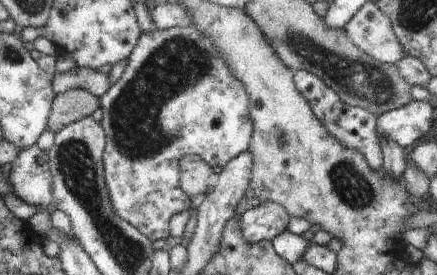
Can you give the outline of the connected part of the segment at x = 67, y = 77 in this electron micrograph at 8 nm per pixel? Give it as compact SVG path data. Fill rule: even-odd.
M74 67L66 72L55 73L50 80L56 95L69 90L80 89L100 99L112 86L108 80L108 75L103 75L101 72L88 67Z

